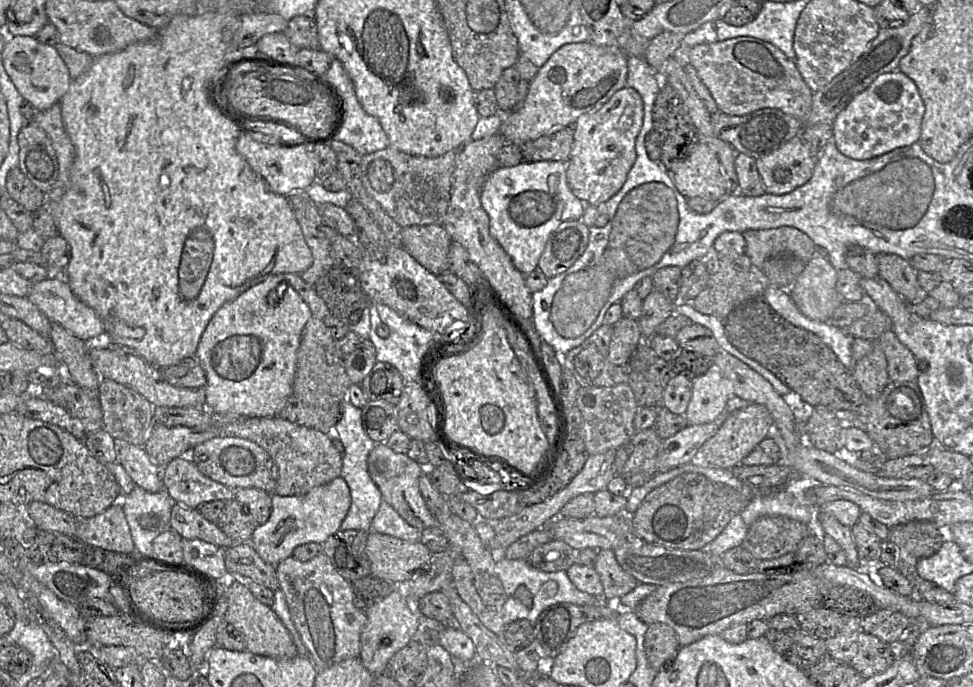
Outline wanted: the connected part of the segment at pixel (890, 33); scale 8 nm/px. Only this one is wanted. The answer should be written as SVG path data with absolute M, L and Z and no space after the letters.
M920 6L916 12L910 15L908 21L898 28L881 28L877 36L868 45L865 52L853 62L846 70L836 75L828 84L812 97L812 106L806 125L832 124L836 116L853 100L864 91L880 75L899 70L900 60L910 50L912 39L920 32L931 12L932 7Z

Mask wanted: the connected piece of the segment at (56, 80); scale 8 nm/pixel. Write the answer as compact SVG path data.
M9 36L1 52L3 66L21 96L36 111L59 103L72 81L69 70L55 47L39 42L35 36Z

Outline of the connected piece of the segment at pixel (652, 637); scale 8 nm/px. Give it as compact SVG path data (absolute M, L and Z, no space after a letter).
M652 623L645 633L646 658L652 668L660 671L674 662L681 645L676 632L667 624Z

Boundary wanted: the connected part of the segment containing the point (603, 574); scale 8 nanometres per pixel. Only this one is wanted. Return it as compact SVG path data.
M599 549L593 567L600 577L603 597L607 601L618 601L639 584L621 568L612 549Z

